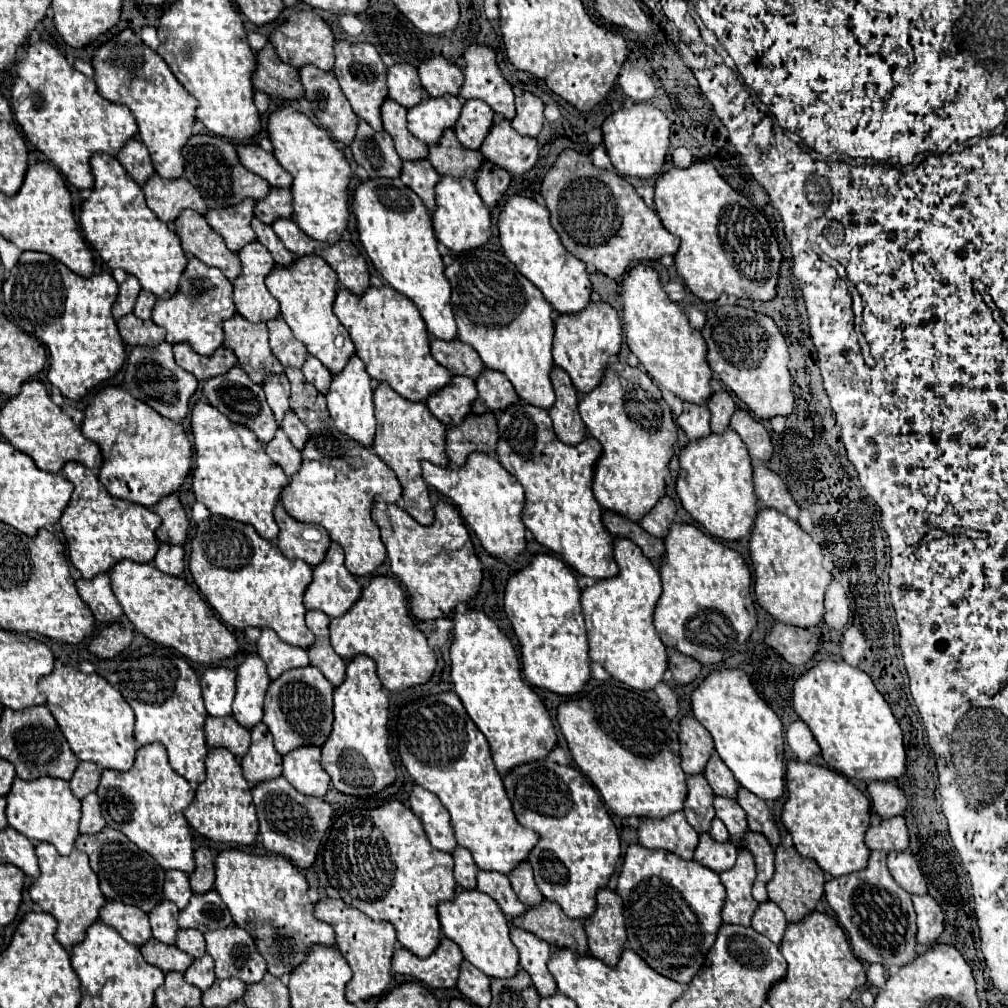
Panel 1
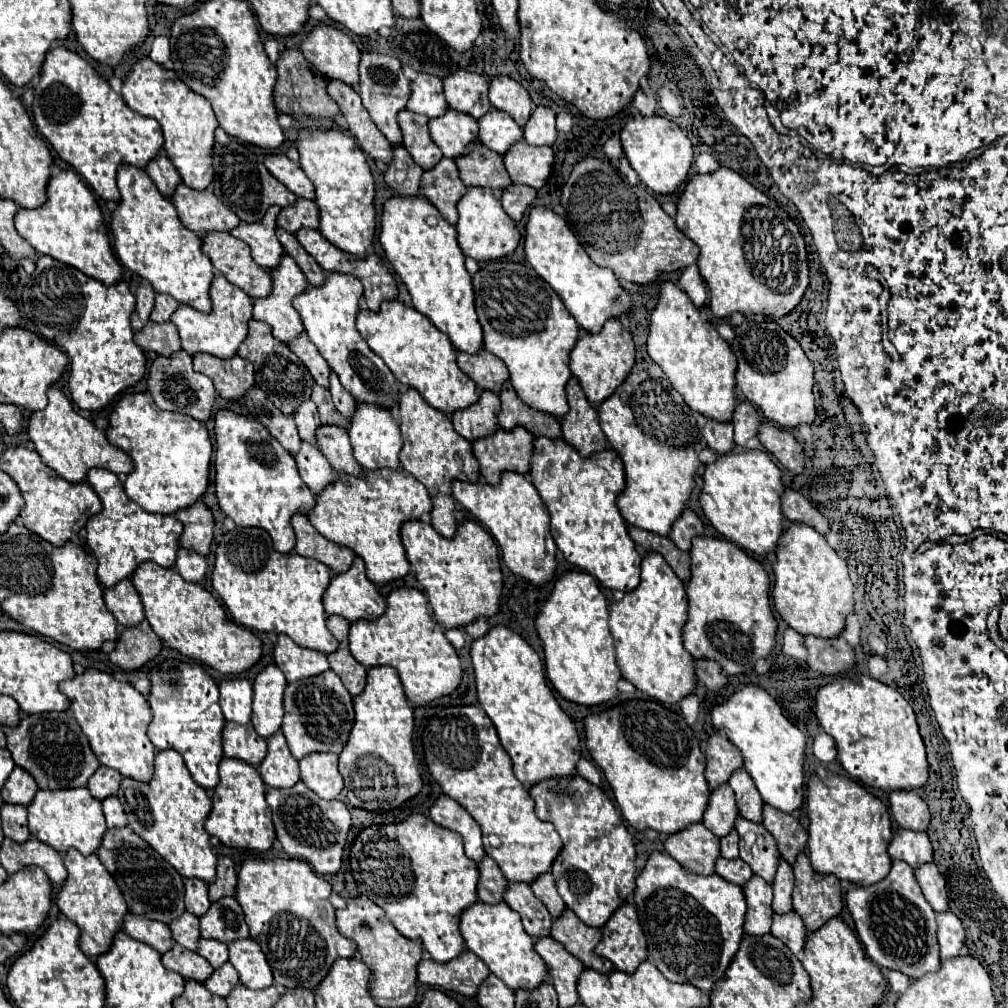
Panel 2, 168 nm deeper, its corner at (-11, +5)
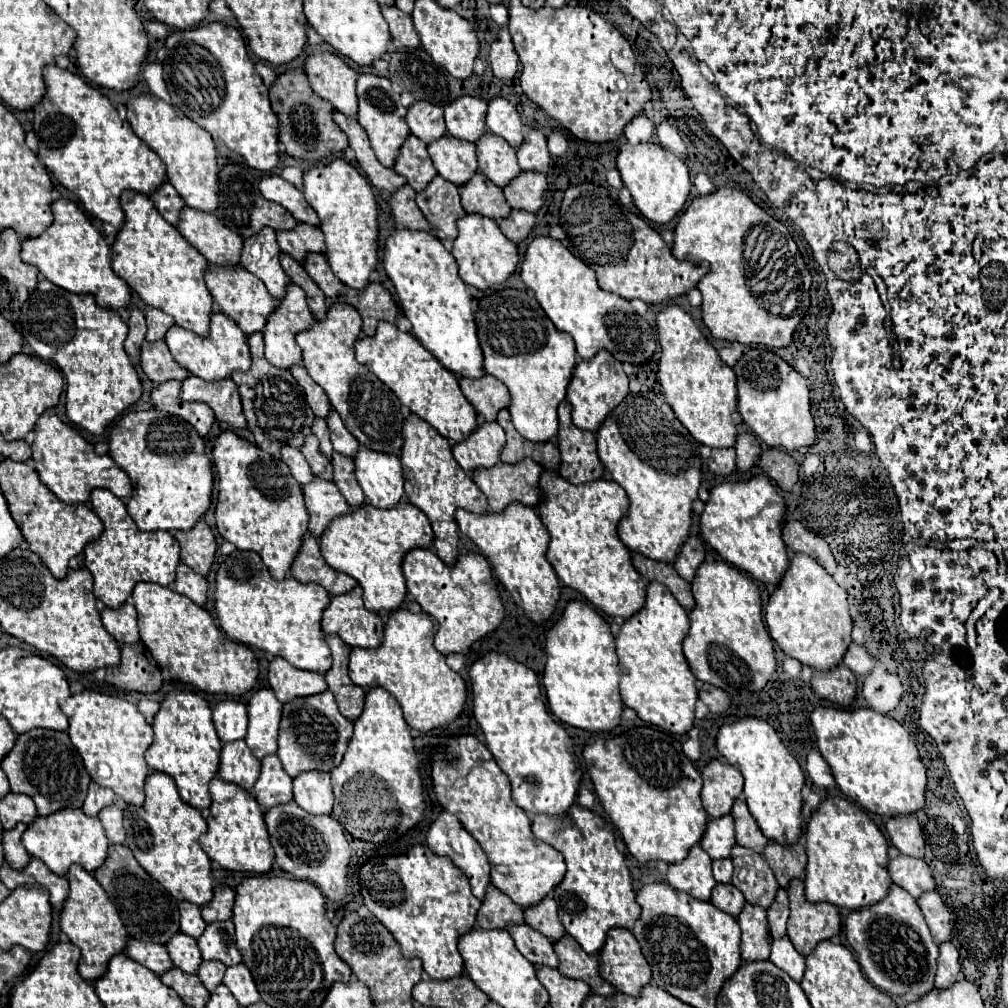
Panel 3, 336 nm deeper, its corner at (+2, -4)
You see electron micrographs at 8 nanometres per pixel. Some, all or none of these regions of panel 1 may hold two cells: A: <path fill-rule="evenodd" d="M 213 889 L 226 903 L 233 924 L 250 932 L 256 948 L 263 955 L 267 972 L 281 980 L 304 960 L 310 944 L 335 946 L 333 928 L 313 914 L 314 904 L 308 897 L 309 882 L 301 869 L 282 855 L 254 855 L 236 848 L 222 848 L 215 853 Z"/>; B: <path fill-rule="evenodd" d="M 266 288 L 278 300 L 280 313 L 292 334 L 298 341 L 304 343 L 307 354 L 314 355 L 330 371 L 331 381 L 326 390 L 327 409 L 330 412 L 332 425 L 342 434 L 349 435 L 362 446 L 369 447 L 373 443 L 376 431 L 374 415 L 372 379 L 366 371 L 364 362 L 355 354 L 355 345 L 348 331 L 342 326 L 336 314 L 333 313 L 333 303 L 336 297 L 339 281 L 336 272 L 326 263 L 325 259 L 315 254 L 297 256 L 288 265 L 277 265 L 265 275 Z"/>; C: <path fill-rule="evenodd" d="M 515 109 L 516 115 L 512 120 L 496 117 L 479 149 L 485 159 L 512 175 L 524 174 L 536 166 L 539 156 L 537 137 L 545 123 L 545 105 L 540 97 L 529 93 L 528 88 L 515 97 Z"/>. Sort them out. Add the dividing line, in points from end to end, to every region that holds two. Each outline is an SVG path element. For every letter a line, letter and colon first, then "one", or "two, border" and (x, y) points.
A: one
B: two, border (354, 354), (340, 370), (331, 374)
C: two, border (511, 120), (511, 125), (521, 134), (536, 138)

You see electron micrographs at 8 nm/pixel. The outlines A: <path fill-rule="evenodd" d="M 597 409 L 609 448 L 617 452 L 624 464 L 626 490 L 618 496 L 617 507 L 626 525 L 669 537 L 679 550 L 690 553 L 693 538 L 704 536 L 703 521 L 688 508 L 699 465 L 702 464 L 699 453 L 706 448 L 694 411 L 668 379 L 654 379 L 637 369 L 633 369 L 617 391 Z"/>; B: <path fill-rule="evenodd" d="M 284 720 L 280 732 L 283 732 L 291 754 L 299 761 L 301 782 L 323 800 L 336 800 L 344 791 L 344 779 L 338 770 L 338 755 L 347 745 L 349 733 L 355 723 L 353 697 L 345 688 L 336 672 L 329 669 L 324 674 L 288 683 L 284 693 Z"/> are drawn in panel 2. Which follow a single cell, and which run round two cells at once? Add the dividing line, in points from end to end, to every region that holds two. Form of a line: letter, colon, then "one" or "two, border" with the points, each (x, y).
A: two, border (688, 508), (672, 524), (668, 536)
B: two, border (337, 755), (332, 752), (313, 752), (298, 760)

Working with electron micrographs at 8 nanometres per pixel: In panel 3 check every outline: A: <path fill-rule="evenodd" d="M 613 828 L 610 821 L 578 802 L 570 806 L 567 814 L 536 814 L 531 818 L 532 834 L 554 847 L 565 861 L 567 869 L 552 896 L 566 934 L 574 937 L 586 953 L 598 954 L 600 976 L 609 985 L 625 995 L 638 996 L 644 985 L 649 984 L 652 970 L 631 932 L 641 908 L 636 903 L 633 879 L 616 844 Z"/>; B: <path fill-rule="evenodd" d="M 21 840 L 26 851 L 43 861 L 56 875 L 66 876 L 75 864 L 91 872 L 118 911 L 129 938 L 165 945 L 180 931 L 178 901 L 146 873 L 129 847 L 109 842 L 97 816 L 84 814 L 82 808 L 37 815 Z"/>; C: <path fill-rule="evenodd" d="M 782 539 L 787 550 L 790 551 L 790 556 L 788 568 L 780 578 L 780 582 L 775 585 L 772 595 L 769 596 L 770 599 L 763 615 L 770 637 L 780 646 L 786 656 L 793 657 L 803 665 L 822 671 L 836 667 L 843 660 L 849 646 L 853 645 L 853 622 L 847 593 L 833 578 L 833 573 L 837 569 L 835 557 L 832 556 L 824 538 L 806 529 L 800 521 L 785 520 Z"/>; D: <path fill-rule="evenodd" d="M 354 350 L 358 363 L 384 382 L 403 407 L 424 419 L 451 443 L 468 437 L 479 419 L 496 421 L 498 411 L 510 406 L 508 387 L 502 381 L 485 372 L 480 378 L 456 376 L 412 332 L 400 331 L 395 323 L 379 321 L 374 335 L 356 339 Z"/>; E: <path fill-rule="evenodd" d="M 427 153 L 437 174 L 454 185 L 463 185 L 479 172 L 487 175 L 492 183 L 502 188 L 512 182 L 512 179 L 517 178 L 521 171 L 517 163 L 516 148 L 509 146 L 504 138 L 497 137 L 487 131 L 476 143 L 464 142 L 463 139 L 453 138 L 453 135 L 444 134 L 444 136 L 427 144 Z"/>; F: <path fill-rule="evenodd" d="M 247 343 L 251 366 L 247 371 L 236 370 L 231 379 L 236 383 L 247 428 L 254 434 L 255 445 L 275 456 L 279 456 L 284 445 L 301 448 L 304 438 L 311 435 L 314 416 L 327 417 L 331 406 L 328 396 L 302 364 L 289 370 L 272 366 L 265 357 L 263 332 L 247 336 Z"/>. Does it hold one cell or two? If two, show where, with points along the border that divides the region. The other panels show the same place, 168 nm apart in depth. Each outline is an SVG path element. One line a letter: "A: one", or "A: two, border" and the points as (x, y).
A: two, border (630, 930), (624, 926), (613, 926), (605, 935), (598, 953)
B: two, border (109, 842), (105, 859), (91, 872)
C: two, border (790, 553), (800, 551), (809, 554), (832, 574)
D: two, border (458, 377), (459, 389), (475, 411), (478, 419)
E: two, border (475, 143), (475, 157), (479, 171)
F: two, border (289, 370), (302, 388), (305, 401), (315, 415)

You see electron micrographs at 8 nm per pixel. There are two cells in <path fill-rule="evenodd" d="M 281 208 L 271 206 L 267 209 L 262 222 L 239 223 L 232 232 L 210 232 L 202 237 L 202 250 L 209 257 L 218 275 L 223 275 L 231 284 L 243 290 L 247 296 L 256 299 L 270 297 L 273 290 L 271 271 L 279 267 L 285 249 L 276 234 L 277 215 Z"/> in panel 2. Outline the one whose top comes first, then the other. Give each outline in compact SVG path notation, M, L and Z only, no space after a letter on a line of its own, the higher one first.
M271 206L267 209L262 222L239 223L231 234L243 240L251 247L253 260L266 270L273 271L279 267L281 258L284 257L285 249L278 240L276 234L277 215L281 213L281 208Z
M210 232L202 237L202 250L209 257L218 275L223 275L231 284L243 290L247 296L256 299L270 297L273 290L271 271L262 268L253 260L251 247L230 232Z

